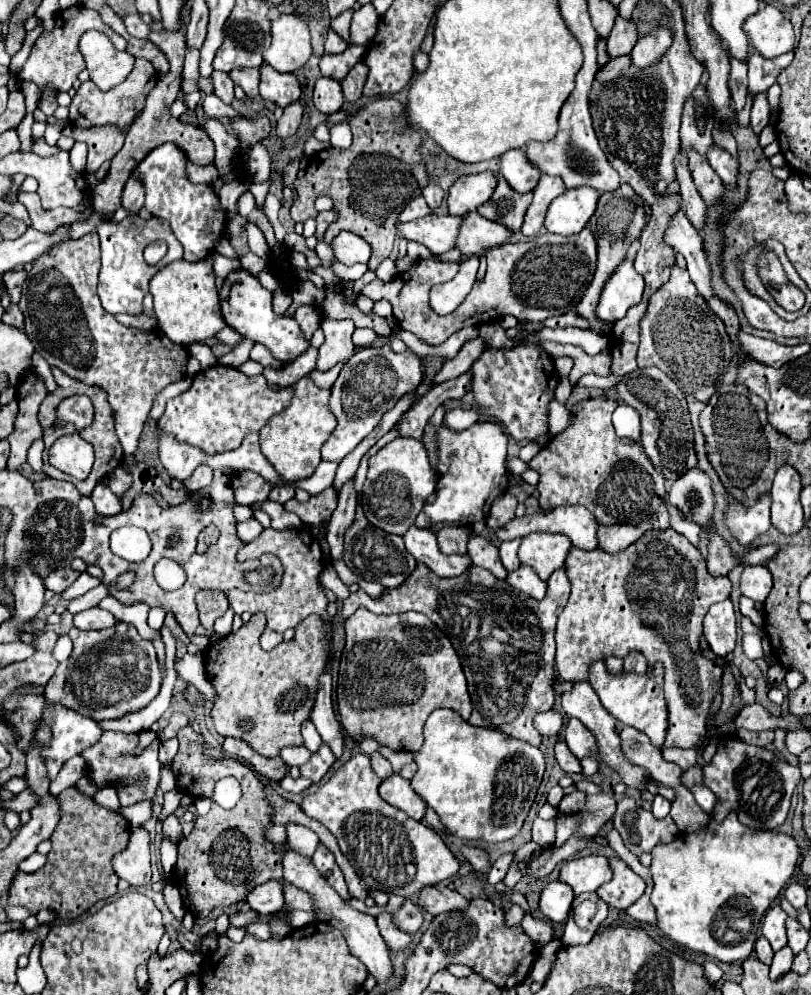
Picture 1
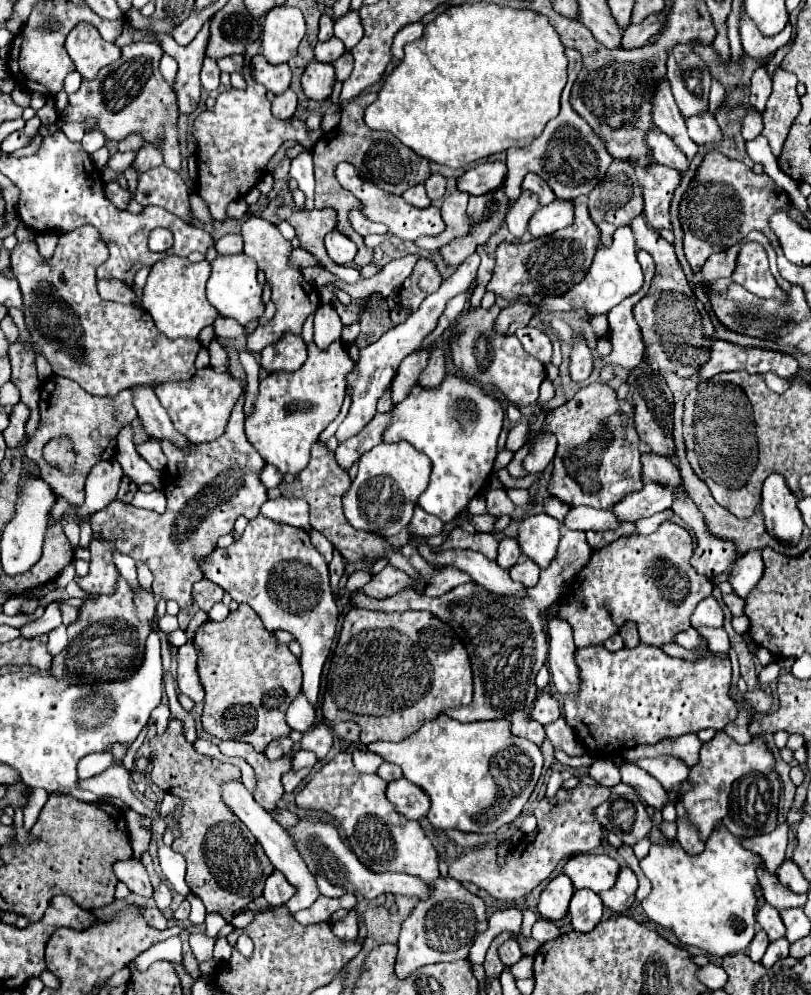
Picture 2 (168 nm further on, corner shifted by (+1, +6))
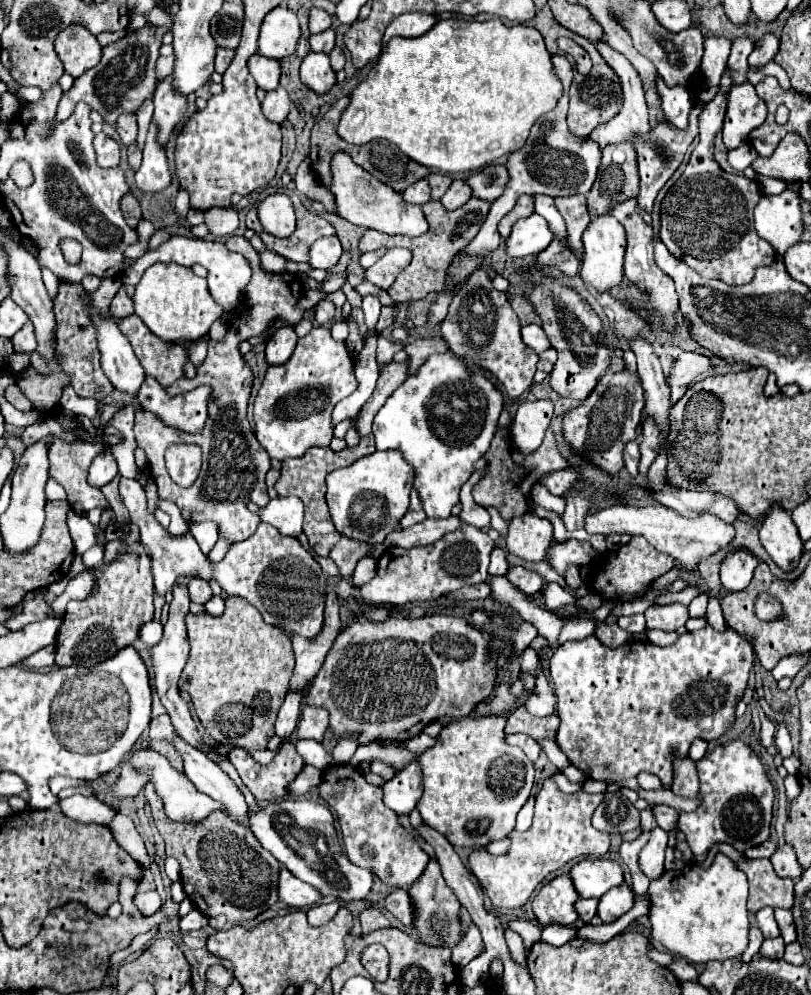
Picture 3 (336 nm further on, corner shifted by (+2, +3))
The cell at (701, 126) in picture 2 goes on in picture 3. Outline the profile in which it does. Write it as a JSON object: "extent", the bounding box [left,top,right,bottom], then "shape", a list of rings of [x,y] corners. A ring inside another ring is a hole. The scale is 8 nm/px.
{"extent":[656,76,692,130],"shape":[[[660,76],[656,80],[656,86],[658,86],[658,96],[660,96],[660,112],[670,124],[684,130],[688,126],[688,114],[692,110],[690,92],[682,86],[674,86],[674,88],[666,86]]]}

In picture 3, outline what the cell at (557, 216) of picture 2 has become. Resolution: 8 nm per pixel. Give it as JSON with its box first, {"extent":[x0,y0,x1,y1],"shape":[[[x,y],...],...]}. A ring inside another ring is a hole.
{"extent":[504,214,552,258],"shape":[[[538,214],[516,220],[508,238],[504,238],[506,254],[510,258],[522,258],[530,254],[540,254],[552,242],[552,232],[546,220]]]}

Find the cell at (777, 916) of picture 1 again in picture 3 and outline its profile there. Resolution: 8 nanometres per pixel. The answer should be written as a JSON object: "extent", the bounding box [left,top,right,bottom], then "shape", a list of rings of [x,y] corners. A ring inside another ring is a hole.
{"extent":[756,908,780,938],"shape":[[[762,908],[756,912],[756,924],[758,928],[762,930],[764,938],[776,938],[780,936],[780,930],[778,930],[778,924],[774,920],[774,910],[772,908]]]}

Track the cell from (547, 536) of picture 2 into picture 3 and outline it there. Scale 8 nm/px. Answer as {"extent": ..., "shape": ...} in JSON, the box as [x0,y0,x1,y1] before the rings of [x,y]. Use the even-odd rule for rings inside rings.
{"extent":[506,512,552,562],"shape":[[[532,512],[508,522],[506,550],[526,562],[540,562],[552,542],[552,524]]]}

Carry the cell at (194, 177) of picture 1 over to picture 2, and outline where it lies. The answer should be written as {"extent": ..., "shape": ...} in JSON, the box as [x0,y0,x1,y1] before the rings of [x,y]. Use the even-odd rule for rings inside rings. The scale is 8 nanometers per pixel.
{"extent":[61,43,183,173],"shape":[[[131,43],[121,49],[123,55],[119,61],[103,67],[97,75],[97,79],[87,81],[83,79],[81,87],[69,95],[69,103],[61,117],[65,121],[79,121],[93,117],[95,125],[87,129],[101,131],[105,139],[121,141],[131,133],[143,133],[145,141],[159,141],[161,153],[165,157],[165,165],[175,173],[183,170],[183,155],[179,149],[179,137],[177,137],[177,119],[179,119],[179,107],[175,105],[175,93],[165,83],[165,79],[159,73],[159,59],[163,51],[157,43]]]}

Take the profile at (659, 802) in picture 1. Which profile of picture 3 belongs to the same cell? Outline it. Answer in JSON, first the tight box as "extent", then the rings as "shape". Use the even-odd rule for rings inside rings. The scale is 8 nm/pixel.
{"extent":[638,828,668,880],"shape":[[[654,828],[648,844],[638,854],[638,866],[648,876],[656,880],[664,872],[664,854],[668,848],[668,834],[662,828]]]}

